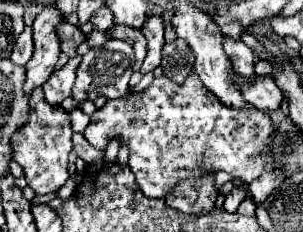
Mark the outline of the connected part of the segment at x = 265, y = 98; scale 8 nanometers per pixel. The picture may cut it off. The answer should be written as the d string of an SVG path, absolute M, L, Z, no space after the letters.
M237 76L239 88L243 88L245 100L255 108L267 108L277 110L283 102L283 92L277 88L277 84L269 76L257 76L253 84L243 82L241 76Z

